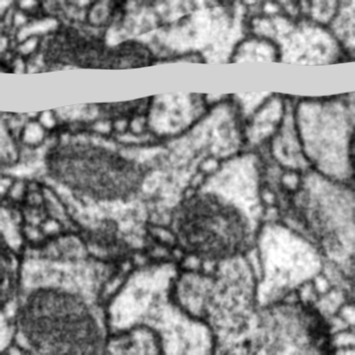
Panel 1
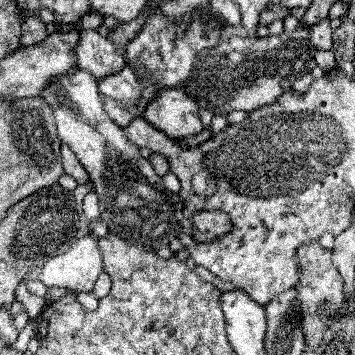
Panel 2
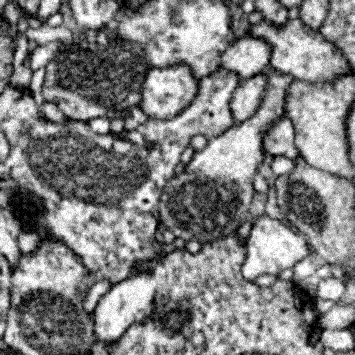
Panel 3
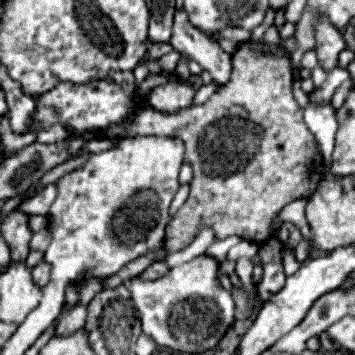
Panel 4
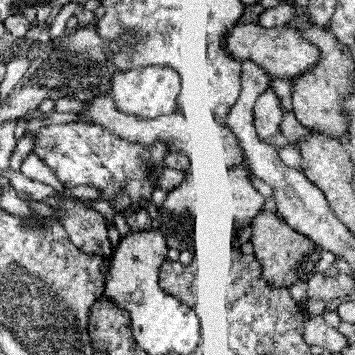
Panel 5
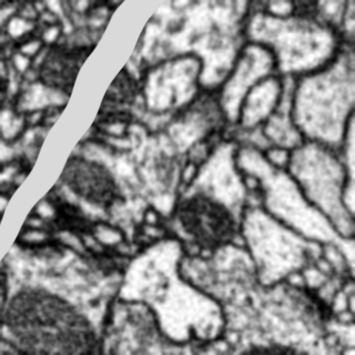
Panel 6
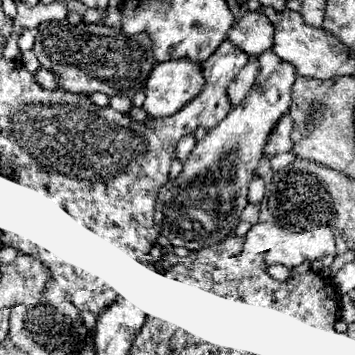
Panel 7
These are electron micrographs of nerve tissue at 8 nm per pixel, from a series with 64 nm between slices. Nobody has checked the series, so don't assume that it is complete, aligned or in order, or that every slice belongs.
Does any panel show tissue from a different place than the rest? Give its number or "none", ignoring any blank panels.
4

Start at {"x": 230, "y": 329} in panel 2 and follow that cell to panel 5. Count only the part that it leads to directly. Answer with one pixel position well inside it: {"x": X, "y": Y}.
{"x": 160, "y": 324}

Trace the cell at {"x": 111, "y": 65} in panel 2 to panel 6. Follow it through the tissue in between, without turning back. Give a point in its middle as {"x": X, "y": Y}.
{"x": 256, "y": 63}

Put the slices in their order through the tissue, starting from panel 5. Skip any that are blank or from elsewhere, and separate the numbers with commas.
5, 6, 1, 3, 7, 2

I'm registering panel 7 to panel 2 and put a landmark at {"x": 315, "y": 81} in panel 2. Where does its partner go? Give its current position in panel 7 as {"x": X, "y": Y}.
{"x": 32, "y": 67}

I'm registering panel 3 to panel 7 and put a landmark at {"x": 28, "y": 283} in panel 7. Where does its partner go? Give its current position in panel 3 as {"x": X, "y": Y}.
{"x": 51, "y": 275}

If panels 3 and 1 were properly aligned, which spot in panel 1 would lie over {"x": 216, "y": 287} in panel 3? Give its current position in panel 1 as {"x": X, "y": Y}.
{"x": 229, "y": 311}

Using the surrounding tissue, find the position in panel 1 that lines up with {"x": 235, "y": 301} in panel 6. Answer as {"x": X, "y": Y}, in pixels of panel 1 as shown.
{"x": 231, "y": 324}

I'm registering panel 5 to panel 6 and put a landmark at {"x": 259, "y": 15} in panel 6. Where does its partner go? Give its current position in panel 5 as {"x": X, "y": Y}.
{"x": 251, "y": 31}

